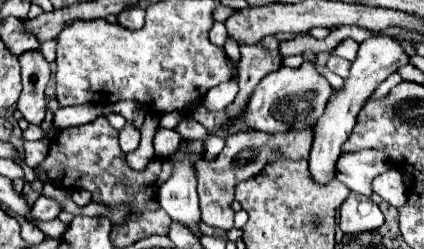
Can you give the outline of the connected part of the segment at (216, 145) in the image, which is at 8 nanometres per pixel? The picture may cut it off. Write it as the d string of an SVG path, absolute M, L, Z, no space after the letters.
M211 136L211 138L207 140L207 152L205 152L205 156L209 156L209 160L211 160L213 156L217 156L217 154L223 150L223 146L225 146L225 138L221 138L221 136Z

